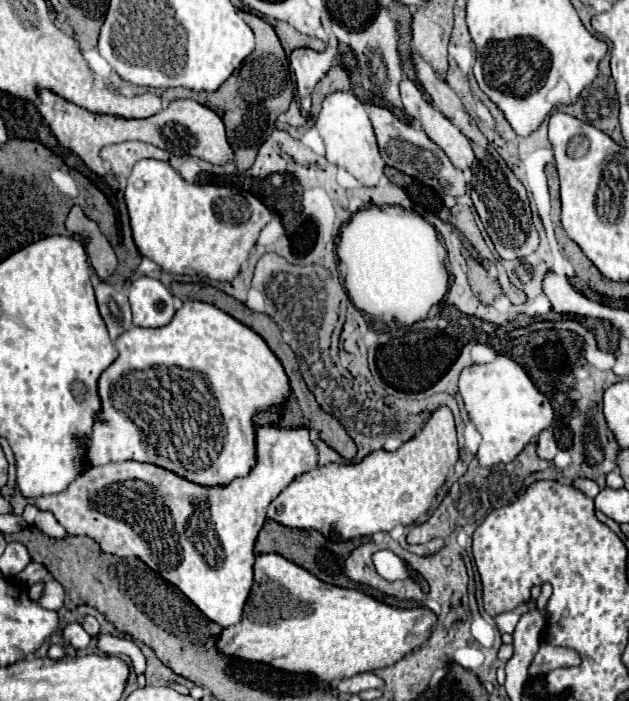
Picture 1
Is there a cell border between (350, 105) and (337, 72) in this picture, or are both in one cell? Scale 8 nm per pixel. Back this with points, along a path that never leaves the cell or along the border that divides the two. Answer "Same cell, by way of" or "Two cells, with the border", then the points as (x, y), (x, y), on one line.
Two cells, with the border (312, 121), (315, 120), (317, 116), (319, 116), (322, 107), (322, 102), (328, 96), (330, 96), (330, 94), (339, 91), (352, 90)

